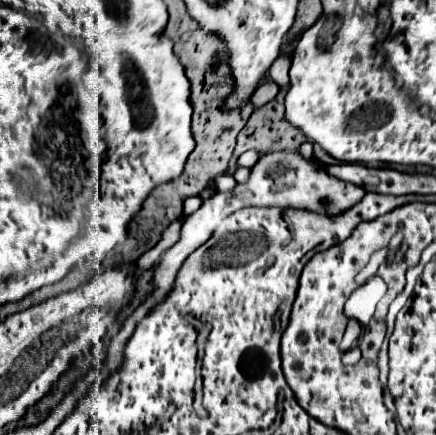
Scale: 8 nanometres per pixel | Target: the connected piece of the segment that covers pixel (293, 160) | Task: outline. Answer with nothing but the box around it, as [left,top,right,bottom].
[115,151,365,339]

